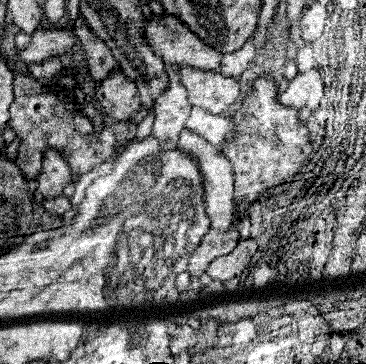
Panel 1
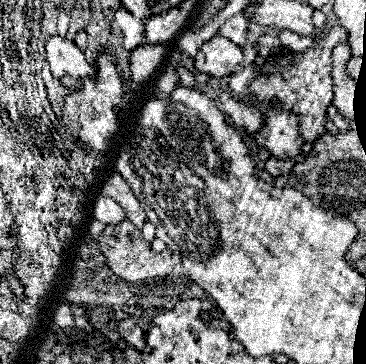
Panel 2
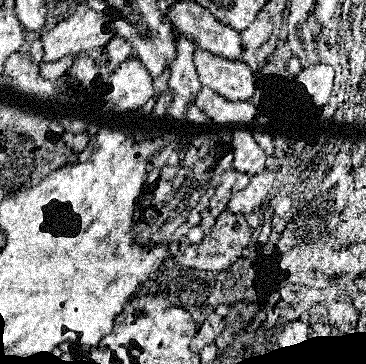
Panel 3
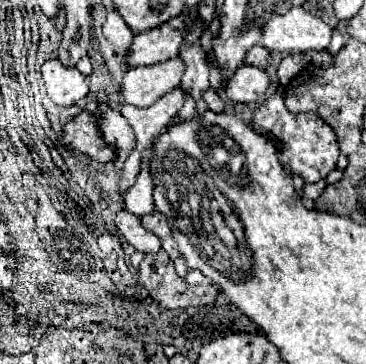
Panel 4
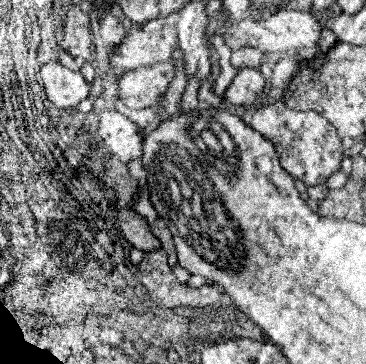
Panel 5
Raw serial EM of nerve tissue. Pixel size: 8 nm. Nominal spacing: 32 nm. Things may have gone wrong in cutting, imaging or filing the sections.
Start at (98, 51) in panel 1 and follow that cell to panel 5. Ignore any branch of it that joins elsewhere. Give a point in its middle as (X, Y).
(243, 58)

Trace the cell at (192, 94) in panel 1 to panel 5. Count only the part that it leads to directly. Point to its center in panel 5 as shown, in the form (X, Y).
(139, 90)

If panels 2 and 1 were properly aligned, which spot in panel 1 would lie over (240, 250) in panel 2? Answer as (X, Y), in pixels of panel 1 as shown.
(85, 297)

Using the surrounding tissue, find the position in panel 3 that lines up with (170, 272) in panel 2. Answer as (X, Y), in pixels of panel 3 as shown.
(178, 262)

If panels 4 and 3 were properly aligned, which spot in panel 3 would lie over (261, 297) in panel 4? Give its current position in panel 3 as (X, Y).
(128, 263)

